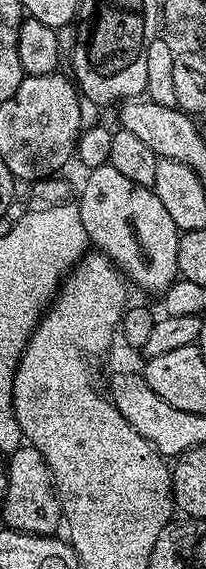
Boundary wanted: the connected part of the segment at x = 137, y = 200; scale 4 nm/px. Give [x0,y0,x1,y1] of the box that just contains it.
[76,163,180,295]

